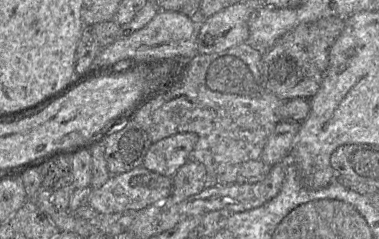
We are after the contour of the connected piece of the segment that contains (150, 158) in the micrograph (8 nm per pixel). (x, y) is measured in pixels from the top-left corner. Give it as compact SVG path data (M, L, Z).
M178 133L153 143L145 156L143 167L172 178L188 162L197 141L195 133Z

